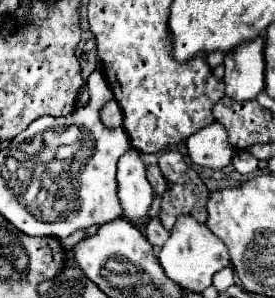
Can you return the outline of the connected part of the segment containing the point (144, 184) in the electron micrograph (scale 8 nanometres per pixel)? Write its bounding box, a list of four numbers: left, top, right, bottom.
[117,148,153,232]

